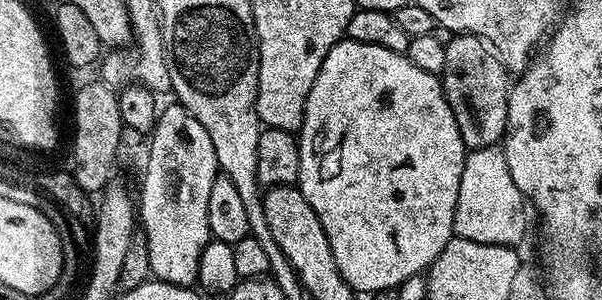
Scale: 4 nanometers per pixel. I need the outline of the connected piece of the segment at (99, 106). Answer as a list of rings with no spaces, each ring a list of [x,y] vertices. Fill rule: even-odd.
[[[104,81],[98,83],[85,83],[77,91],[73,99],[73,123],[77,128],[73,131],[73,167],[71,174],[84,191],[90,193],[104,192],[110,186],[109,178],[113,175],[113,166],[117,163],[117,150],[121,147],[121,131],[123,124],[117,104],[118,92]]]

